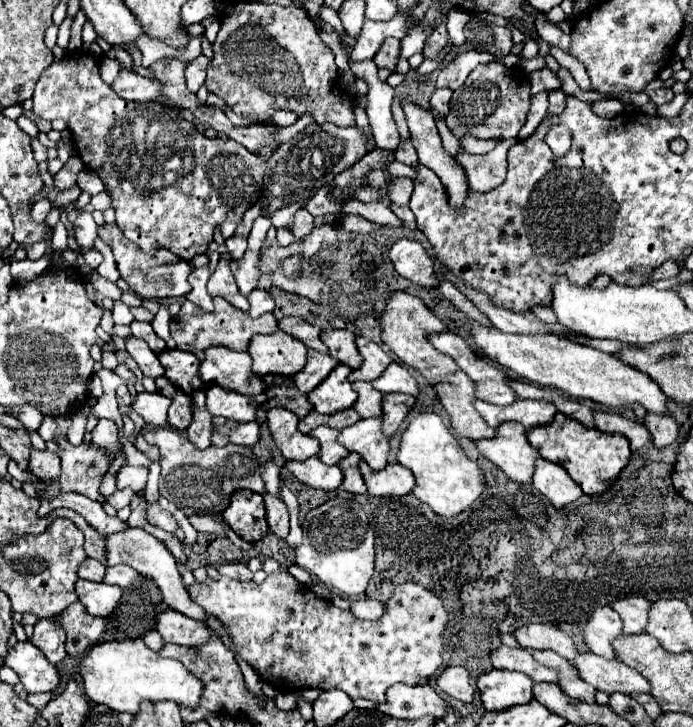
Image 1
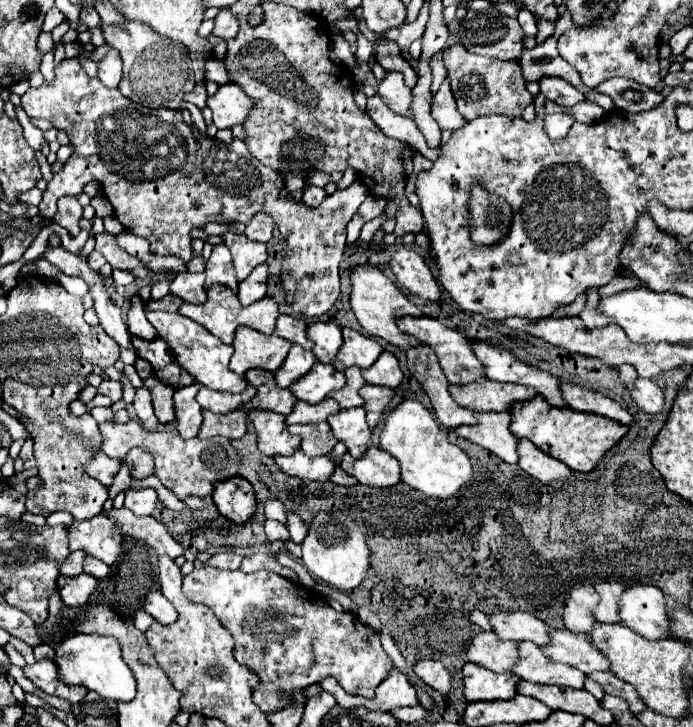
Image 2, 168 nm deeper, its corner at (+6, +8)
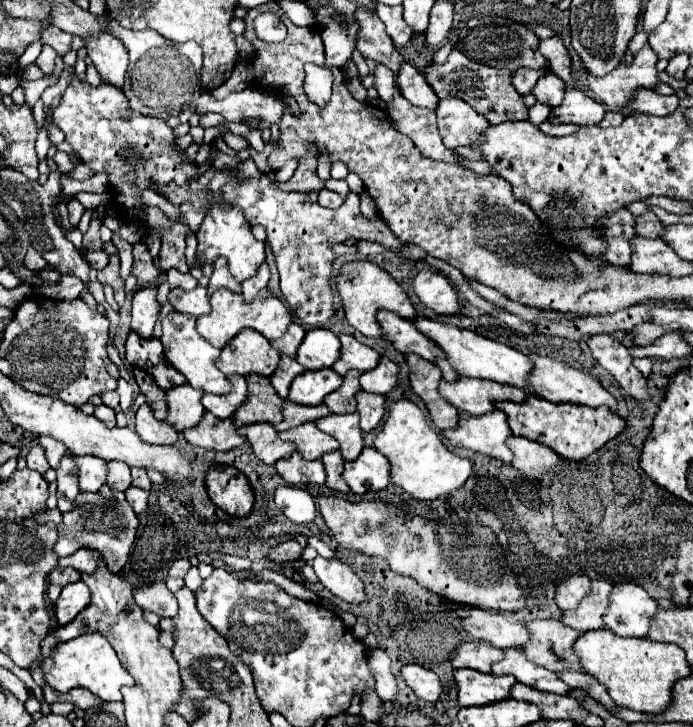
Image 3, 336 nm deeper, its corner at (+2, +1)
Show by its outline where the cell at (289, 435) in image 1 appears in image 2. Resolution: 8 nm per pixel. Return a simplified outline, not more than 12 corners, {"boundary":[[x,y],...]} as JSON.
{"boundary":[[250,410],[258,448],[266,456],[292,454],[300,438],[282,414]]}

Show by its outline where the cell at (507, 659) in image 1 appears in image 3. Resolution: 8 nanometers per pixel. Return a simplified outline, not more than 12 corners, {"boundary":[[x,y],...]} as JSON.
{"boundary":[[484,641],[458,649],[452,665],[480,673],[504,659],[502,649]]}

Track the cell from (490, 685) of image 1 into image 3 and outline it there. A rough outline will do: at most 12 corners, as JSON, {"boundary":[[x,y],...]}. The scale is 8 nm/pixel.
{"boundary":[[456,669],[460,707],[510,697],[516,679]]}

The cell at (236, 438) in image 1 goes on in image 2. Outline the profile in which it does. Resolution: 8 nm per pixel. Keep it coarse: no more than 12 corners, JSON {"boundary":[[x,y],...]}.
{"boundary":[[204,410],[200,440],[242,438],[246,412],[214,414]]}

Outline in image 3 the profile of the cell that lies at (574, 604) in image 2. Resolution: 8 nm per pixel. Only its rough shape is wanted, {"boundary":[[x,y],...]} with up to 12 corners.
{"boundary":[[574,575],[556,589],[560,611],[574,611],[588,595],[590,579]]}

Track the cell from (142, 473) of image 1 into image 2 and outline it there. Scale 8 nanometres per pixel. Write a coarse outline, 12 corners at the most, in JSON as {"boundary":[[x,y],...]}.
{"boundary":[[96,452],[84,470],[104,486],[112,484],[120,462]]}

